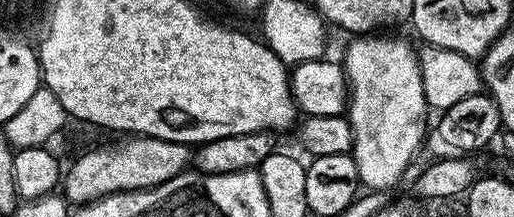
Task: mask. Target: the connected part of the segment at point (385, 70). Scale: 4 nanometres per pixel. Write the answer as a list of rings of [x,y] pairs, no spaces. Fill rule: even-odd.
[[[358,36],[353,39],[354,43],[346,50],[346,62],[344,61],[344,69],[348,79],[348,119],[351,124],[351,130],[354,133],[353,155],[356,160],[356,168],[358,169],[358,180],[363,187],[366,186],[370,190],[386,190],[394,188],[397,181],[401,178],[401,173],[408,167],[409,161],[418,153],[423,145],[422,137],[426,134],[426,110],[428,111],[428,103],[424,96],[424,88],[422,87],[422,65],[418,63],[418,56],[415,47],[410,47],[402,38],[378,38],[382,36]]]

